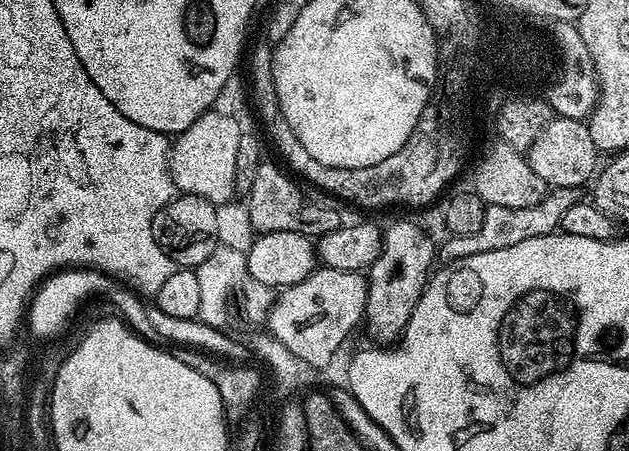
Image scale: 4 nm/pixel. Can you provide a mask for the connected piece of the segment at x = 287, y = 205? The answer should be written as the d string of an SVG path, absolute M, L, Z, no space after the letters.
M261 160L258 171L254 171L254 183L246 195L250 223L257 234L270 231L298 231L310 238L319 239L323 233L334 231L340 226L342 217L339 217L332 209L322 210L306 203L305 186L299 180L289 176L275 160L274 162L268 160Z

